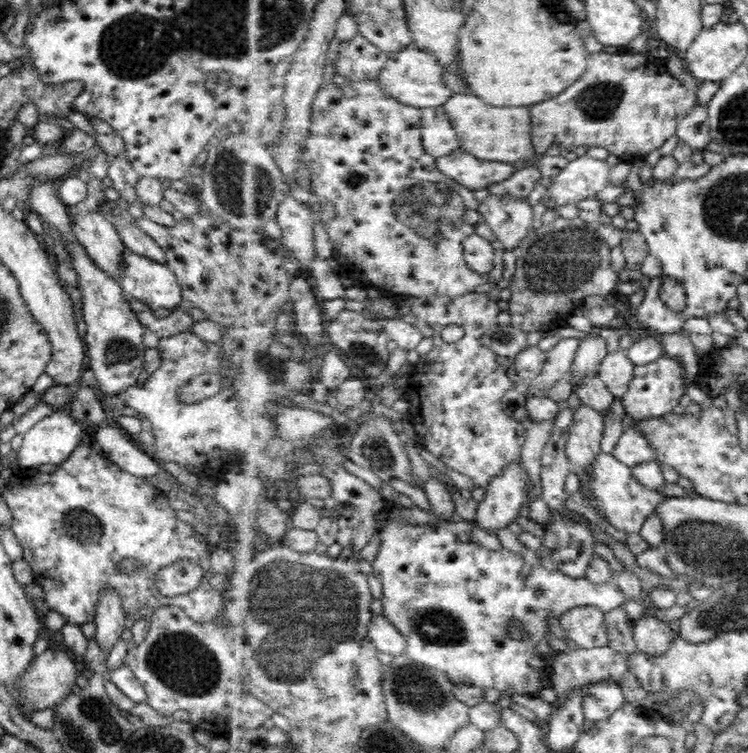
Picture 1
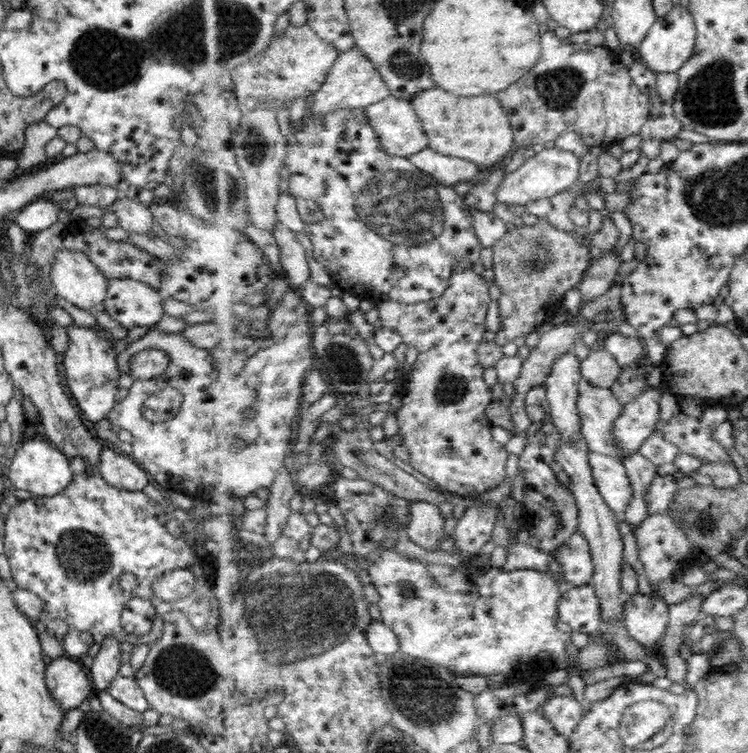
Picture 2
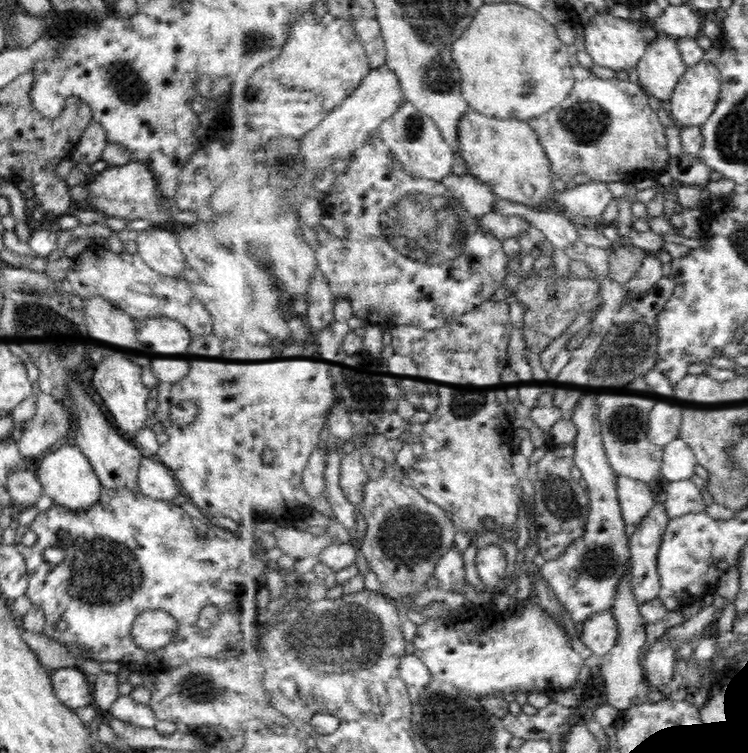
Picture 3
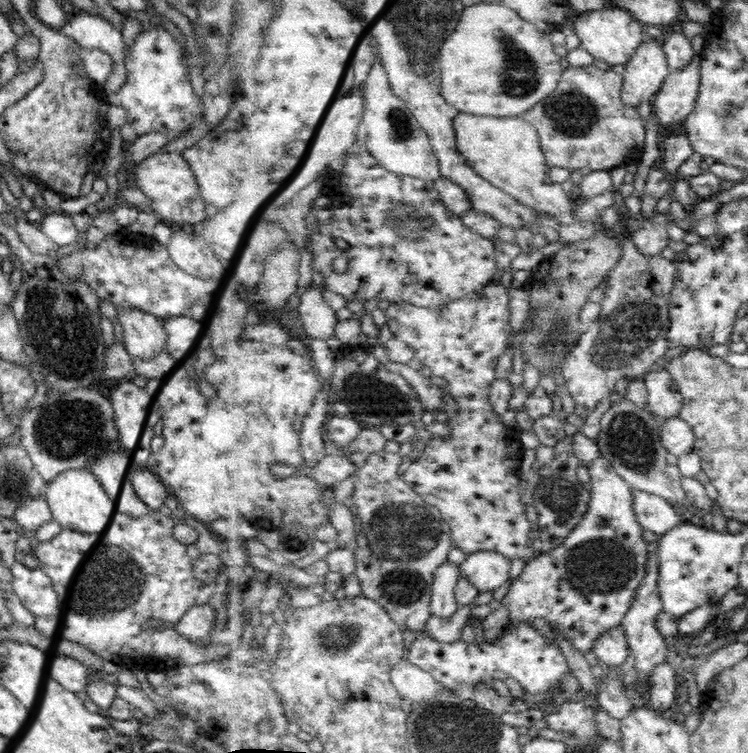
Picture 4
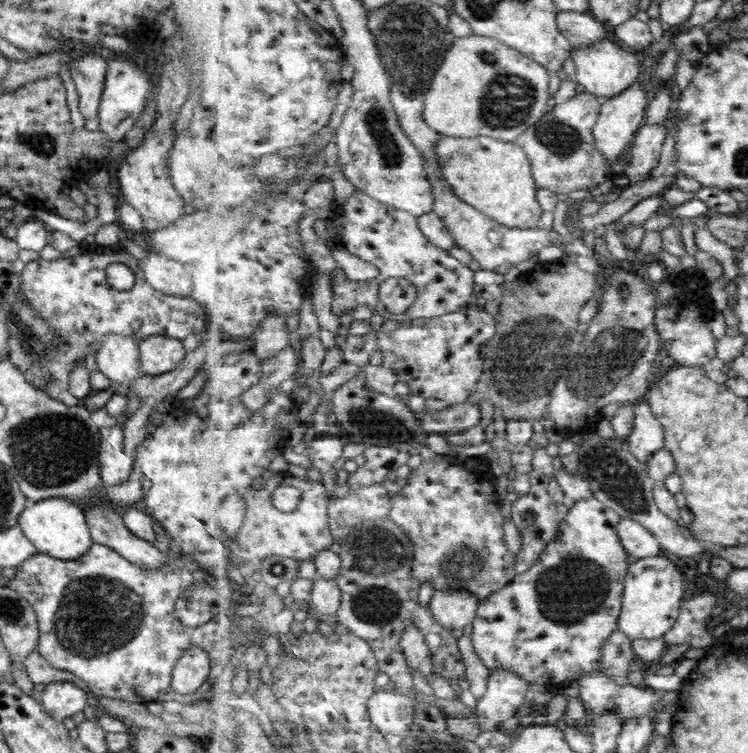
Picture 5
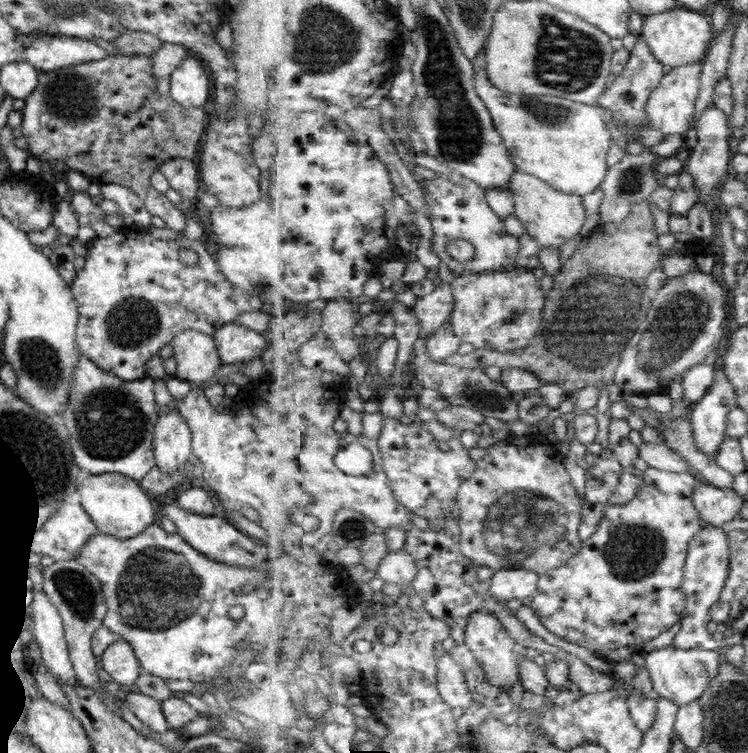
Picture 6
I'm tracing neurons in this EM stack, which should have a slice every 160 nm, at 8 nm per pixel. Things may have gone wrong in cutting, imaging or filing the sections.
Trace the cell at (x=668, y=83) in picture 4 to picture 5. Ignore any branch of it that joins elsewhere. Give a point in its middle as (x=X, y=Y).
(x=647, y=147)

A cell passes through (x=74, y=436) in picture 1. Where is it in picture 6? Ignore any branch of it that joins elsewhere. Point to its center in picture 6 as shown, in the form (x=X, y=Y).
(x=116, y=505)

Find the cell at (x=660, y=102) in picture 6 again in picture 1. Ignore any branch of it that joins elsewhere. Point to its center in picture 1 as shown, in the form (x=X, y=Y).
(x=679, y=12)

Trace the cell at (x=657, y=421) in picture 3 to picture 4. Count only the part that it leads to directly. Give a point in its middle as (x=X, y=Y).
(x=679, y=439)

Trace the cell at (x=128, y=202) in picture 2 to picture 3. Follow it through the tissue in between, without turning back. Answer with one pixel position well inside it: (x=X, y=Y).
(x=158, y=247)

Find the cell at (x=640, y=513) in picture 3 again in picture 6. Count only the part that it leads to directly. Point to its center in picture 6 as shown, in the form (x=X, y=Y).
(x=717, y=505)

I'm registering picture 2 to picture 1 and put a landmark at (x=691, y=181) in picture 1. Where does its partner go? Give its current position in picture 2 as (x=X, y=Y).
(x=659, y=166)

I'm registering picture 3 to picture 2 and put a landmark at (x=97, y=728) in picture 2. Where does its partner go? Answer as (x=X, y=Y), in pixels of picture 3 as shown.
(x=91, y=741)

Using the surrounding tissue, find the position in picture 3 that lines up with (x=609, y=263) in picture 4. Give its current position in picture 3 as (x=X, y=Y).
(x=615, y=276)

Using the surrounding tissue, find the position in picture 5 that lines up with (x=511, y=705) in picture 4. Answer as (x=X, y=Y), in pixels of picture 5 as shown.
(x=480, y=728)

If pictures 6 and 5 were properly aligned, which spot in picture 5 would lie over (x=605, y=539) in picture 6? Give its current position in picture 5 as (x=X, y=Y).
(x=544, y=577)

